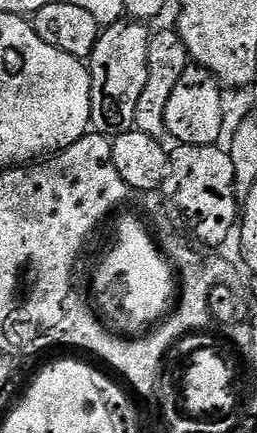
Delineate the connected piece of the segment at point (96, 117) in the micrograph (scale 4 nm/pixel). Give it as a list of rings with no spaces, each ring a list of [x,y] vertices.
[[[129,21],[127,25],[116,22],[100,32],[93,54],[87,60],[91,77],[91,117],[92,130],[98,135],[116,137],[134,130],[135,109],[143,85],[147,85],[147,49],[149,48],[150,28],[142,22]]]

